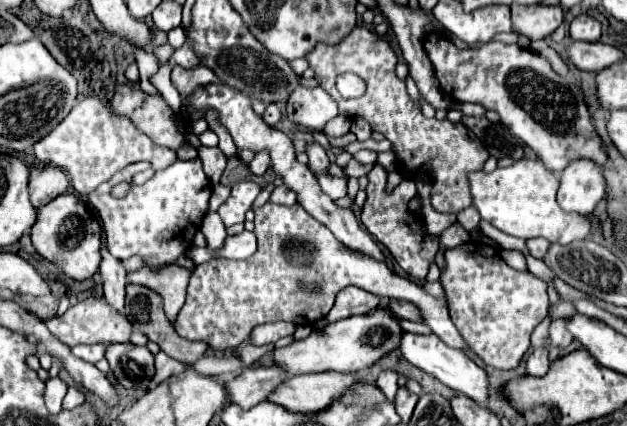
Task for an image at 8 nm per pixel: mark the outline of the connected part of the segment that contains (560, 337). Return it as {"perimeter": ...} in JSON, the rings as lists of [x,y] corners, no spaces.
{"perimeter":[[[564,317],[554,319],[550,325],[550,345],[546,345],[546,349],[550,351],[554,345],[568,347],[570,343],[572,343],[572,337],[570,337],[570,331],[566,329],[566,319]]]}

